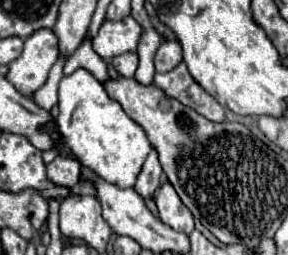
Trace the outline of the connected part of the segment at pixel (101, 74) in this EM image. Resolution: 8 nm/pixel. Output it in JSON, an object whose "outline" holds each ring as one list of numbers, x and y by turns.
{"outline":[[82,42,78,46,78,50,70,56,70,62,66,62,64,66,64,74,74,74,78,68,84,68,88,70,96,80,104,82,108,78,108,72,106,72,106,62,92,50,92,44,90,42]]}

